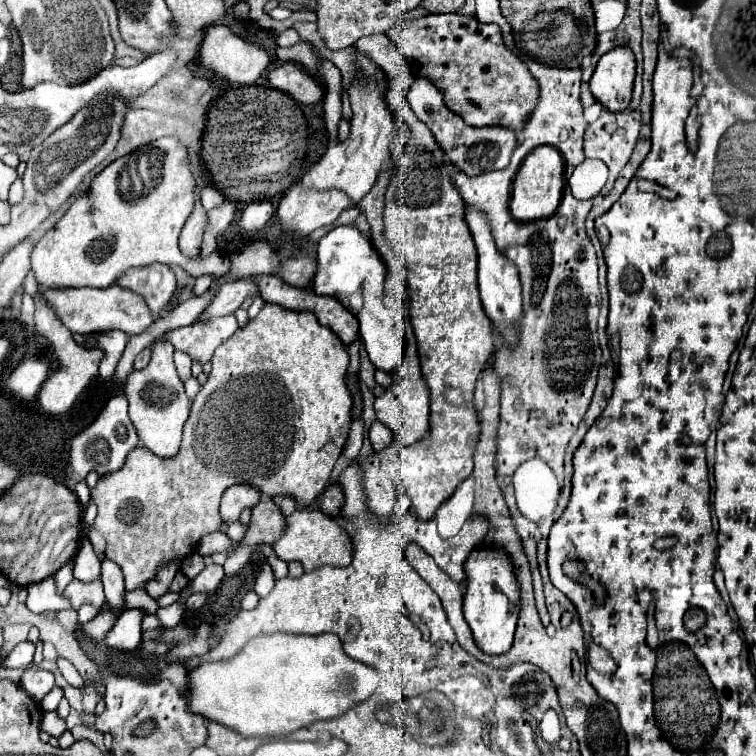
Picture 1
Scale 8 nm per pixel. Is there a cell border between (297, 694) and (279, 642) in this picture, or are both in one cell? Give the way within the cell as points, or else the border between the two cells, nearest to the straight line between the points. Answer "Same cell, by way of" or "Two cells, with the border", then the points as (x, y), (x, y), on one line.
Same cell, by way of (275, 674)

